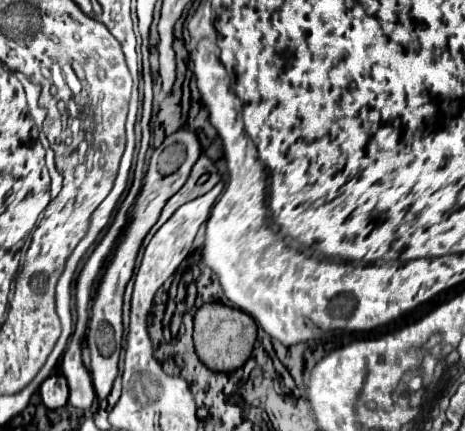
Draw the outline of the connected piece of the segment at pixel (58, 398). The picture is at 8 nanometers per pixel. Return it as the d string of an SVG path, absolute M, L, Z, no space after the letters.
M63 375L47 377L39 387L39 395L41 395L41 401L47 409L65 407L67 399L69 399L69 387L67 387L65 377Z

